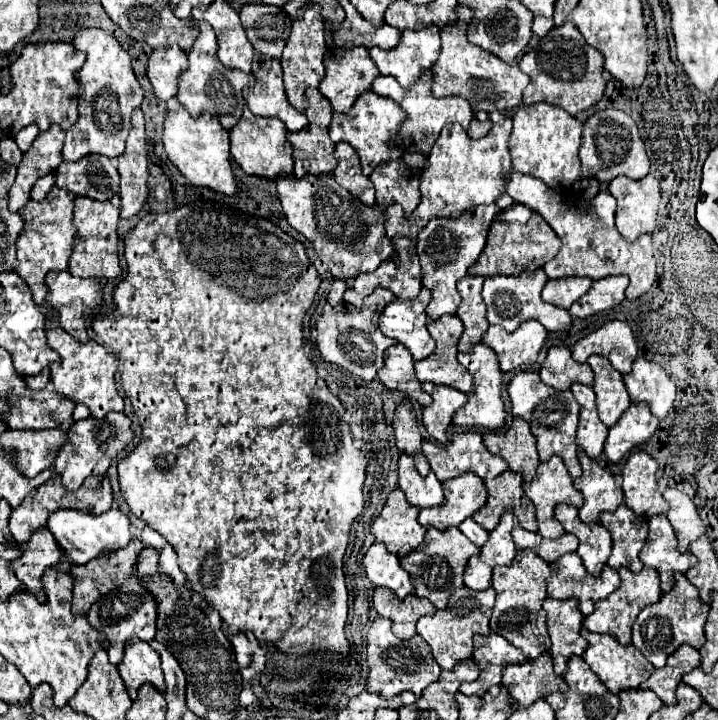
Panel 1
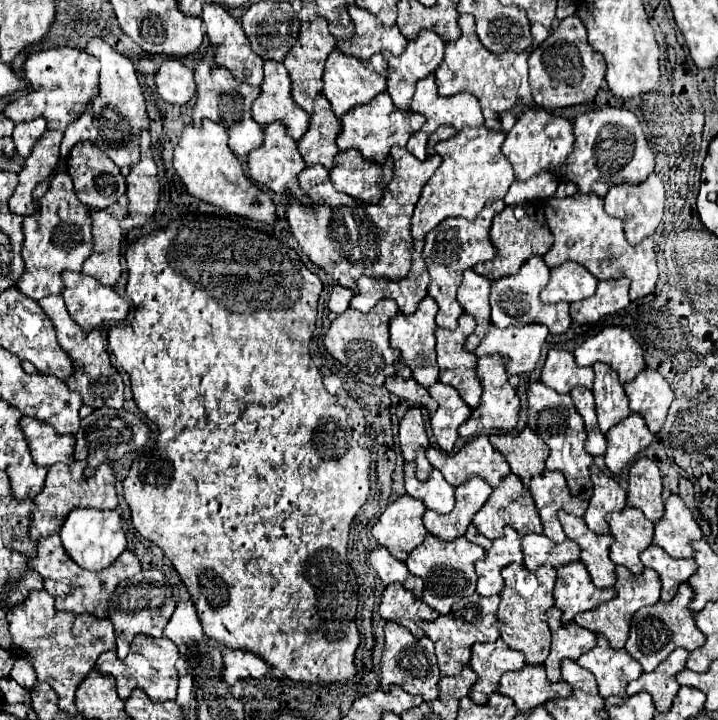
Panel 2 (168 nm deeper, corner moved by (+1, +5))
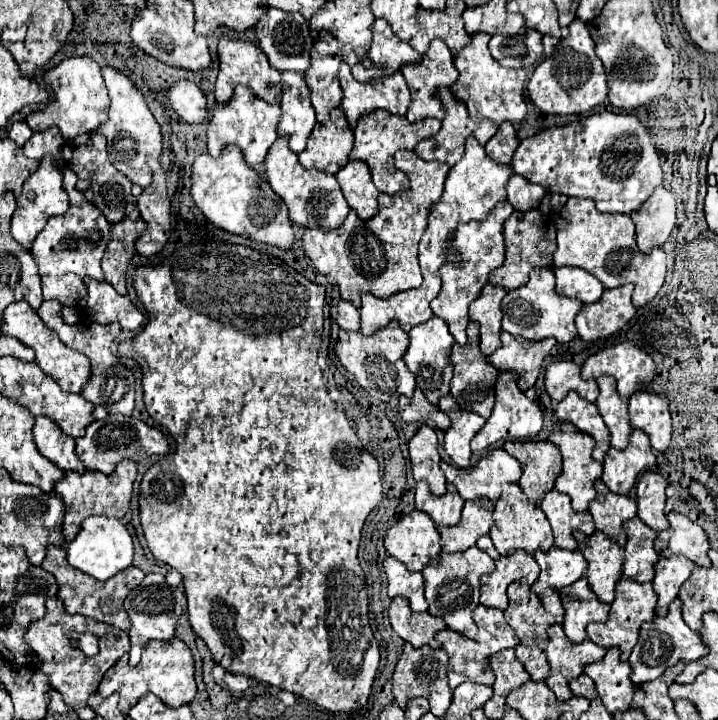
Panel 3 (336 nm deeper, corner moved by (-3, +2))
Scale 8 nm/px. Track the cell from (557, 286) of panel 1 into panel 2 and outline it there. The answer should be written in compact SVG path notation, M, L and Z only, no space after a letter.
M564 263L564 267L556 267L550 271L550 281L542 289L540 299L542 303L574 303L594 295L596 291L596 277L578 263Z

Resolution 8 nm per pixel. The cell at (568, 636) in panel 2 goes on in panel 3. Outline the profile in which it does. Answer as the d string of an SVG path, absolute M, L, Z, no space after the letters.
M560 624L550 628L550 644L548 644L548 664L550 676L546 678L548 688L556 694L558 700L566 702L574 694L570 690L570 682L584 672L586 664L592 664L604 658L606 648L596 646L594 642L586 640L584 644L568 642Z

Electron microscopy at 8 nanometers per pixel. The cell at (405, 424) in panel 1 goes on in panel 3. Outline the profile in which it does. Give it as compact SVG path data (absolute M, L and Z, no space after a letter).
M424 424L408 442L410 462L414 480L426 480L430 492L436 496L446 494L446 478L440 470L440 454L438 454L438 440L432 426Z

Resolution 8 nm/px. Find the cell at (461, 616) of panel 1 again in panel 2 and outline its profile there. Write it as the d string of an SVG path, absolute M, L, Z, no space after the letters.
M474 593L474 595L470 595L470 599L458 601L448 615L440 615L434 621L422 621L420 623L426 637L430 637L434 641L438 667L440 667L440 673L444 677L446 675L458 675L462 671L462 667L468 665L470 647L476 641L496 641L498 639L498 619L496 619L498 603L500 603L500 595L482 597L482 595Z

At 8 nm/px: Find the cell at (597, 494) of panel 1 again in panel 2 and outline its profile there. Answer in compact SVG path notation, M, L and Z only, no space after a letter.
M600 471L592 475L592 483L594 491L590 497L590 505L584 513L584 521L594 533L610 533L604 515L626 507L626 491L618 485L614 477L608 477Z

